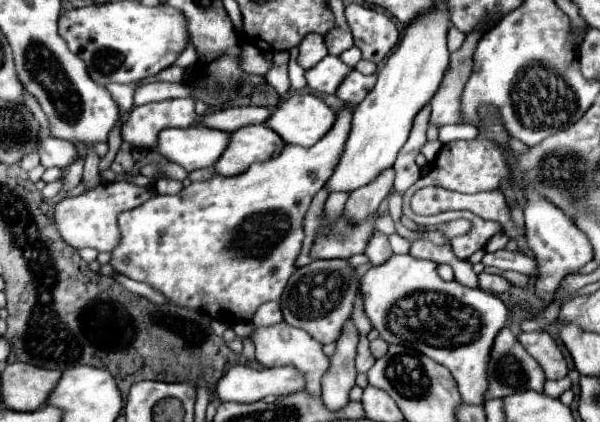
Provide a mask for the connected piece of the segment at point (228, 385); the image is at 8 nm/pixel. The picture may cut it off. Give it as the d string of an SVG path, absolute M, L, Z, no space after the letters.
M233 366L217 384L217 396L223 402L257 402L265 396L283 396L303 390L303 374L293 366L273 366L253 370L249 366Z

